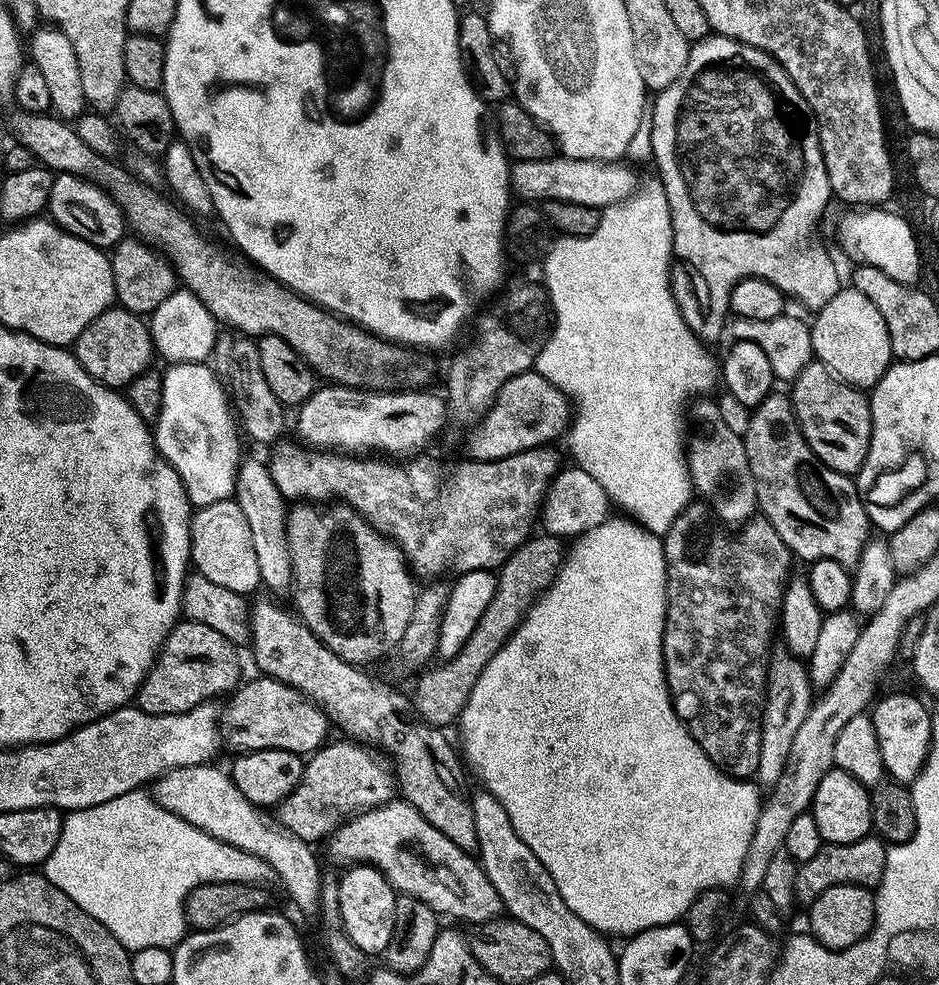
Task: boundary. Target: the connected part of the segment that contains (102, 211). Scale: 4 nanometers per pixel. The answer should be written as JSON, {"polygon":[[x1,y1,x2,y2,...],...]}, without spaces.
{"polygon":[[57,173,53,180,46,207,49,219,60,228,84,241,90,241,97,248,111,249,120,243,126,234,124,212,103,188,78,175]]}

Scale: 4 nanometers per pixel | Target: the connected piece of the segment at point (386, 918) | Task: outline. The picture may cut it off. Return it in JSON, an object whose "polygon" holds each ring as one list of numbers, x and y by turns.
{"polygon":[[354,864,342,872,338,876,338,923,358,950,382,954,386,946,390,946,390,934,394,934,394,906,398,892,379,869,369,864]]}

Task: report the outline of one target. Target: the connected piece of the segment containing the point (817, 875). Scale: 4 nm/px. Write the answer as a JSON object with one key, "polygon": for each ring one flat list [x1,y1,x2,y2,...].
{"polygon":[[869,834,858,842,845,844,823,844,810,858,810,862,799,865,794,878,794,894,796,904,811,906,830,886,862,886,875,890,882,882,882,874,886,870,886,854,888,848,885,841,875,834]]}

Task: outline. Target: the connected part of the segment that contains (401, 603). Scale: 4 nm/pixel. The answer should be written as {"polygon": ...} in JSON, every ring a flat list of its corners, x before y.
{"polygon":[[296,502,287,509,285,538,292,559,290,595,296,599,295,615,326,647,357,666,367,665,367,660,374,660,391,648,399,649,402,634,410,626,410,614,414,614,418,584,404,553,385,533,373,528,349,504,328,502,317,506,312,502]]}

